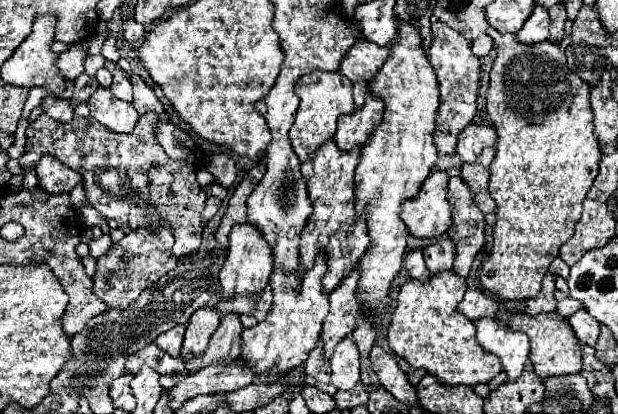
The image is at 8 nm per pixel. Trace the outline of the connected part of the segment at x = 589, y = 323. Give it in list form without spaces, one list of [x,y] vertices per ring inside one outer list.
[[[579,308],[571,318],[569,324],[573,326],[577,338],[585,344],[597,344],[599,338],[599,322],[589,316],[589,312],[585,312],[585,308]]]

